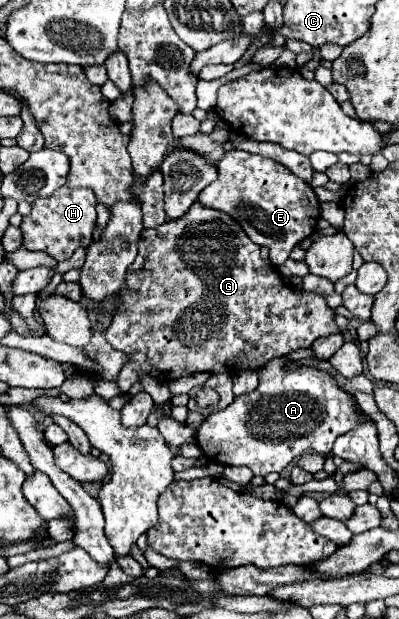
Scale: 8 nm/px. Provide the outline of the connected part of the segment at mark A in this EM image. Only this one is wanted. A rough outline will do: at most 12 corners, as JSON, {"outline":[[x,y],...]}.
{"outline":[[314,366],[260,368],[196,430],[206,460],[282,472],[330,454],[354,396]]}

